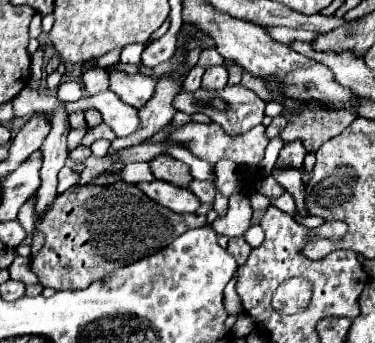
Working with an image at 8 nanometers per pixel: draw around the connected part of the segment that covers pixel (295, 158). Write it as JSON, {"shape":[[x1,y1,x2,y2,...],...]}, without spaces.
{"shape":[[292,141,292,143,288,143,288,145,282,147,276,167,278,167,278,169,288,169,288,167,292,167,292,169,302,169,304,157,306,157,304,145,302,145,300,141]]}

